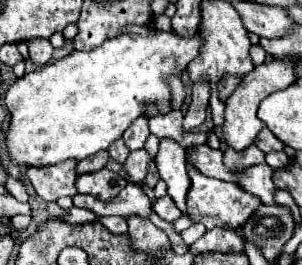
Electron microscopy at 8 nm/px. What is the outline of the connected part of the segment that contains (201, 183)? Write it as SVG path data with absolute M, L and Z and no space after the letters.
M187 166L187 170L189 170L189 176L191 176L191 190L187 194L187 212L181 214L181 218L177 218L173 222L177 232L183 232L185 228L193 226L193 224L203 224L207 230L211 230L215 226L235 230L241 224L245 224L247 218L253 214L253 210L257 210L257 206L261 204L261 200L257 196L249 194L247 190L237 186L235 182L231 184L231 182L207 178L207 176L199 174L193 166Z

